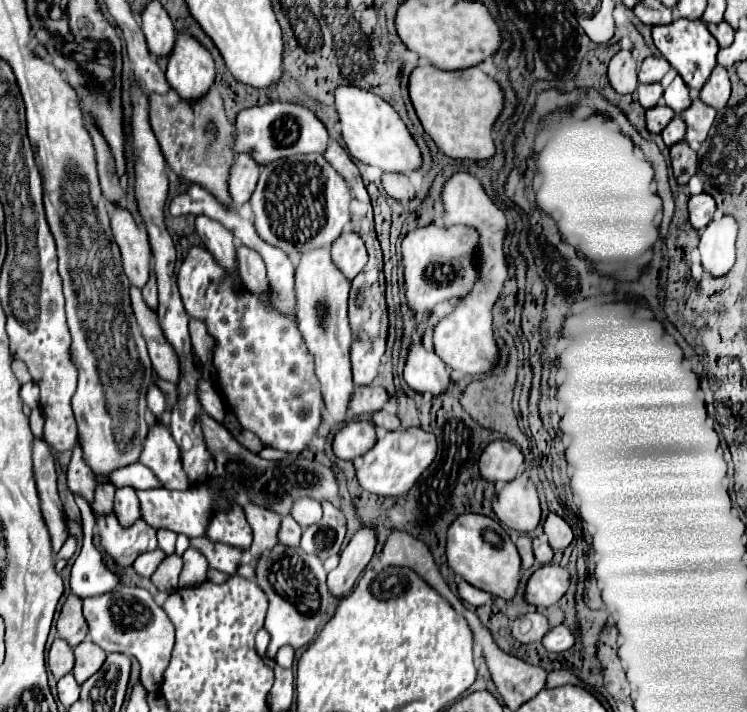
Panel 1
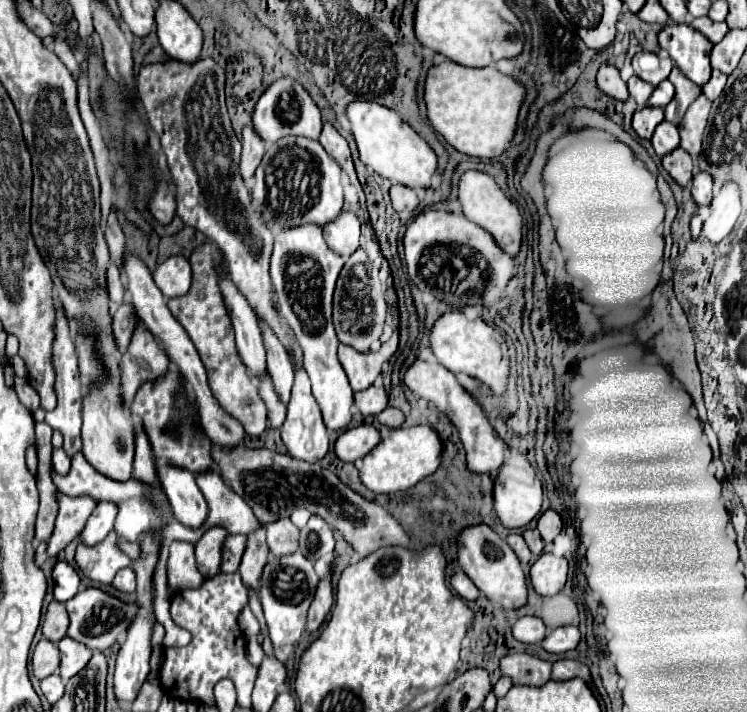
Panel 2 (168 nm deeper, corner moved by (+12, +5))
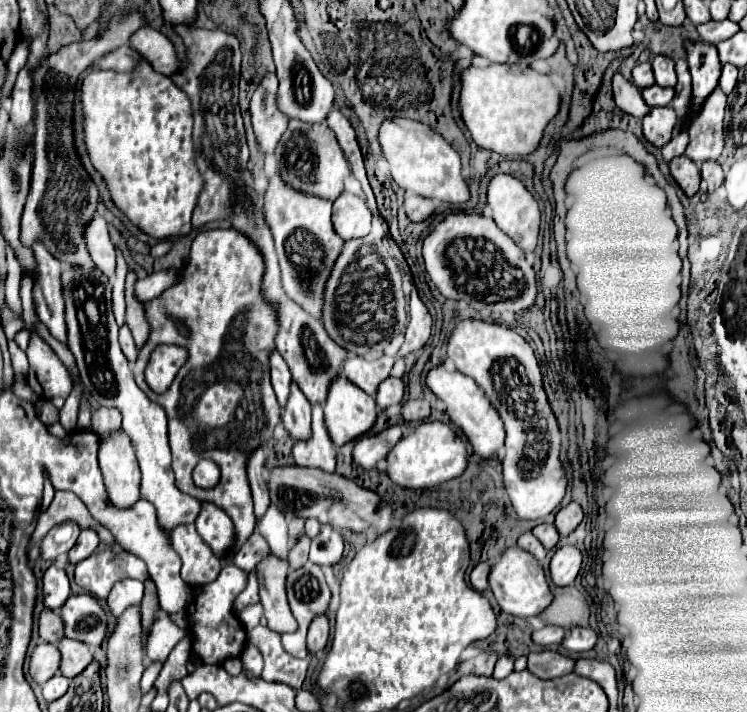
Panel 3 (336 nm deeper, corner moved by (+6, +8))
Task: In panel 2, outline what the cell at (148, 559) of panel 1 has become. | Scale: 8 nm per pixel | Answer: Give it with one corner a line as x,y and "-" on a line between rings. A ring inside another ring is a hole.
124,567
124,569
120,569
118,573
116,573
116,577
114,577
114,587
118,587
120,591
128,591
128,593
132,593
134,589
136,589
136,573
132,571
132,567

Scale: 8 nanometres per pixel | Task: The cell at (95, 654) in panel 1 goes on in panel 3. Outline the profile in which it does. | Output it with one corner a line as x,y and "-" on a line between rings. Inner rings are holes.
62,638
58,642
58,650
62,654
62,662
60,662
60,672
66,678
74,678
78,676
90,662
92,662
92,652
88,648
88,644
82,644
78,640
70,640
70,638

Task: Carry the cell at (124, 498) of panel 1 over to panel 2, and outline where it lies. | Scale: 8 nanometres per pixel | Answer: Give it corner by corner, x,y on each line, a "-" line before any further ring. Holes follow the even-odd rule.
98,503
96,511
90,515
84,531
80,533
86,545
96,545
114,529
116,521
116,505
114,503

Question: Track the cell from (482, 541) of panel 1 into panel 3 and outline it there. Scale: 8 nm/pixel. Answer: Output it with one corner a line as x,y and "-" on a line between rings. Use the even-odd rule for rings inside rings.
508,548
494,564
492,572
490,572
490,588
494,592
494,598
498,602
498,606
512,616
518,618
530,618
530,616
540,616
554,600
554,594
550,590
548,578
544,574
544,568
540,566
538,560
534,560
534,556
526,554
524,550
516,548

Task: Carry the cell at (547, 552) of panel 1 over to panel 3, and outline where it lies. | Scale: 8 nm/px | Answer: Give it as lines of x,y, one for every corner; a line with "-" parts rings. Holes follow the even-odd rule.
538,524
534,530
534,536
544,544
544,548
546,550
552,550
556,544
558,544
558,538
560,538
560,534
558,534
558,530
556,530
556,526
554,524

